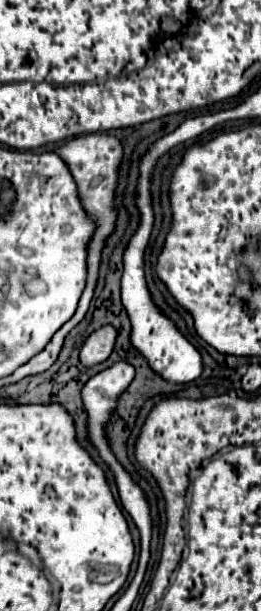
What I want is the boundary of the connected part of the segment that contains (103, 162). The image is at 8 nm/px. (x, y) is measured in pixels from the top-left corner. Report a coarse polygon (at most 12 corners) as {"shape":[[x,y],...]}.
{"shape":[[103,132],[65,141],[85,207],[99,213],[89,245],[83,305],[99,277],[101,251],[115,231],[115,189],[123,143]]}

